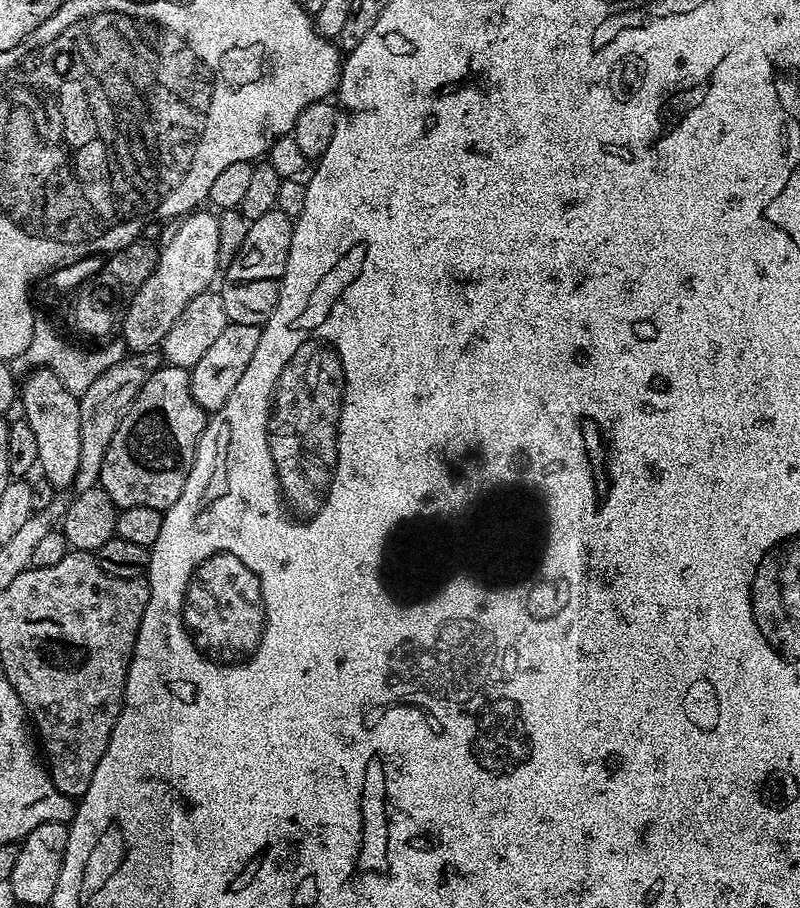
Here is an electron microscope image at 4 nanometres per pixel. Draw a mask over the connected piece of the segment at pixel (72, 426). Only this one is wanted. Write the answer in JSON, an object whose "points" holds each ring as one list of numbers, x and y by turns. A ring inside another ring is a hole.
{"points":[[49,368,31,369,21,381,19,395,20,407,22,406,23,419,26,420,38,445,38,468,41,475,53,484,56,490,70,488,76,480,81,450,81,408,79,397,71,392,61,379]]}

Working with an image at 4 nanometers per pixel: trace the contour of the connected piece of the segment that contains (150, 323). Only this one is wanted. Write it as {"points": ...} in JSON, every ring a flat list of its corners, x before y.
{"points":[[193,210,177,223,181,224,172,237,167,237,168,245,159,249,156,268,150,278,142,282,134,298,128,301,122,321,122,339,129,353,148,354,159,349,170,326,178,322,178,314,182,314,182,310,186,310,188,303,198,294,213,287,212,279,215,276,217,279,220,268,218,219,211,211,204,211]]}

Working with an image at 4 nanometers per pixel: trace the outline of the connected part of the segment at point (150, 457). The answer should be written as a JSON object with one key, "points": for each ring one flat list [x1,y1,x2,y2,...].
{"points":[[171,366,157,367,149,375,128,411,120,417,120,425,114,430,114,438,110,438,110,446,102,462,99,487,103,488,104,493,115,502,117,509,150,506,166,510,174,506,174,502,178,502,182,494,182,486,186,486,186,478,192,469,196,447,200,441,200,435,204,433,205,423,204,408,198,406,190,390,189,369]]}

